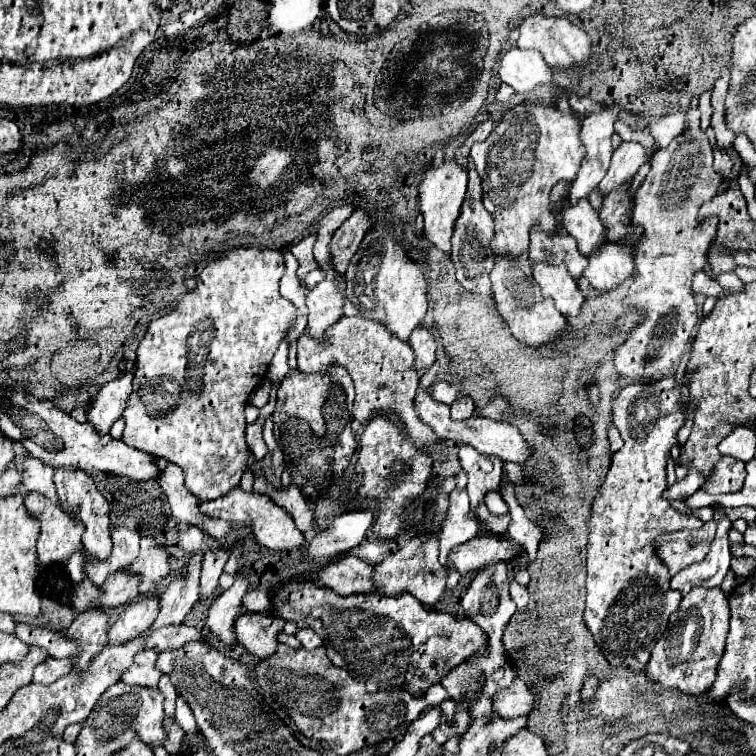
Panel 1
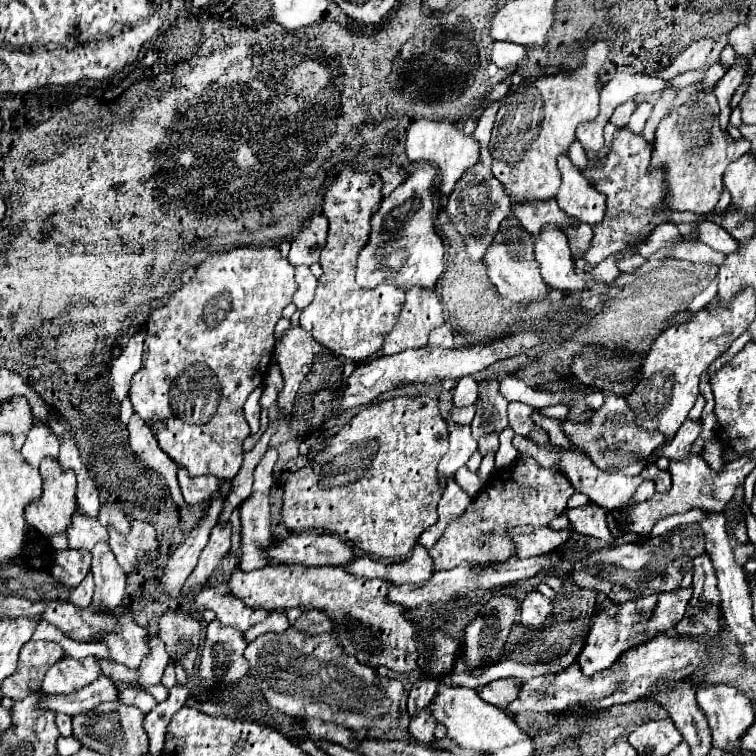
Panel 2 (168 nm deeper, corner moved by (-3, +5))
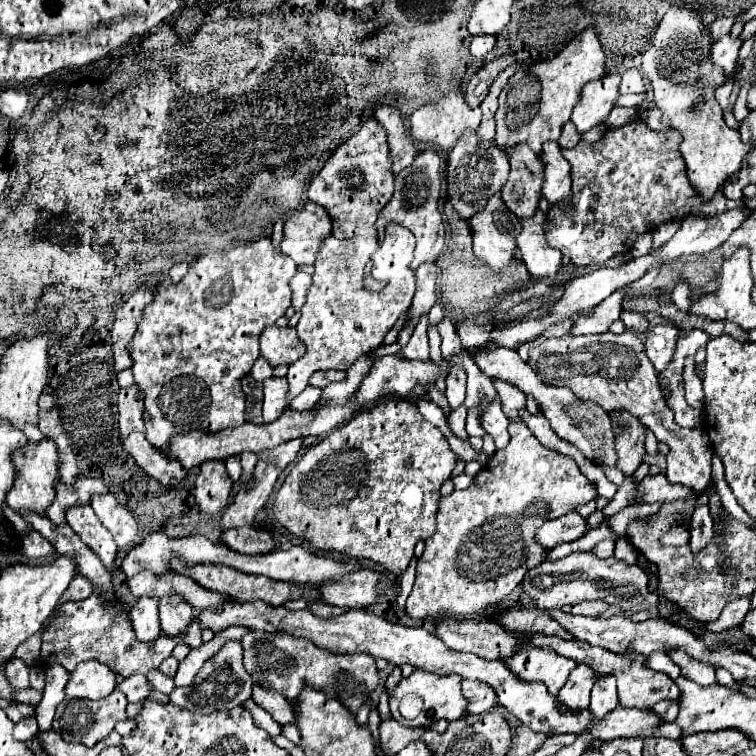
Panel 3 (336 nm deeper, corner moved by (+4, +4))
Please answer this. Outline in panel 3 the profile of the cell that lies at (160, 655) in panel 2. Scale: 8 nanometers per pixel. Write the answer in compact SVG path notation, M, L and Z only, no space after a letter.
M139 597L131 607L131 623L139 641L153 641L161 633L159 625L159 599L157 597Z

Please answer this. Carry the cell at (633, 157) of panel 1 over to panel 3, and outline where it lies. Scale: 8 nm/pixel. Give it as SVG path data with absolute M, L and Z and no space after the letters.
M725 33L725 37L719 37L719 41L713 45L713 49L711 49L711 61L715 65L725 67L725 75L733 73L735 57L739 57L741 43L743 43L741 37L733 39L729 33Z

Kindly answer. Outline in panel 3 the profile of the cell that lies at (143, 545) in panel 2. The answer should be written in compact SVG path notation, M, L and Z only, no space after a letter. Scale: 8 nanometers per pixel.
M113 493L93 495L91 497L91 507L93 507L95 515L99 517L99 521L103 523L103 527L109 529L109 533L113 535L119 549L127 549L135 543L137 521L129 513L129 509L125 509L123 505L117 503Z

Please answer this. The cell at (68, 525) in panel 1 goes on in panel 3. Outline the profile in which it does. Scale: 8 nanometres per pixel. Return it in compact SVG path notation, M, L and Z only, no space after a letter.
M43 437L39 443L27 441L25 447L17 449L13 453L13 463L17 469L15 483L7 495L7 505L11 509L31 509L35 513L45 513L45 509L53 503L55 497L55 483L59 477L59 465L57 465L57 447L53 439Z

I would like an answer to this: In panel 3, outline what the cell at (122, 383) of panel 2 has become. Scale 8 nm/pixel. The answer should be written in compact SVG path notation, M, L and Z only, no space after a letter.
M139 289L117 309L117 317L115 317L115 323L113 323L113 329L111 329L115 371L131 367L127 343L131 343L131 339L137 331L137 325L143 317L143 309L151 301L153 301L153 291L151 289Z

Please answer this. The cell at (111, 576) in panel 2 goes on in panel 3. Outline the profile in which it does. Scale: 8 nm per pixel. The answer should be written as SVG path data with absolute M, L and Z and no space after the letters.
M73 505L65 513L67 525L101 557L103 565L113 571L113 561L117 553L117 545L111 533L97 521L91 505Z

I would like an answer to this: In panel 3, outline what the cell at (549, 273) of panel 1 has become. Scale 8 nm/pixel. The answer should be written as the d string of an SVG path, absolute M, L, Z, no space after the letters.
M537 209L537 213L529 219L523 219L523 229L517 235L517 249L521 255L521 261L527 265L529 273L535 279L555 279L559 267L561 267L561 253L553 247L549 247L543 225L545 225L545 213Z

